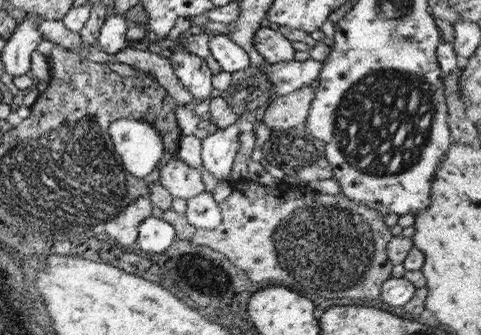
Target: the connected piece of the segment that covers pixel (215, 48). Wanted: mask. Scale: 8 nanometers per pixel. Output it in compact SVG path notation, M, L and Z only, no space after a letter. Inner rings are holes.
M217 33L209 38L208 49L211 58L218 62L220 71L233 73L244 70L250 64L248 54L227 34Z

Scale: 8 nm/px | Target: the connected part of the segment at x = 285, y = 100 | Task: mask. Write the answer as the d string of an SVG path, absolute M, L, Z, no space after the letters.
M310 87L299 88L290 94L273 98L261 122L272 130L303 127L308 110L313 101L314 90Z

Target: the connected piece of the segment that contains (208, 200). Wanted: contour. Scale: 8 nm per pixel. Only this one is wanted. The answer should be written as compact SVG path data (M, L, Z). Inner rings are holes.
M201 192L185 201L184 217L195 229L215 228L221 220L218 204L213 201L211 193Z

